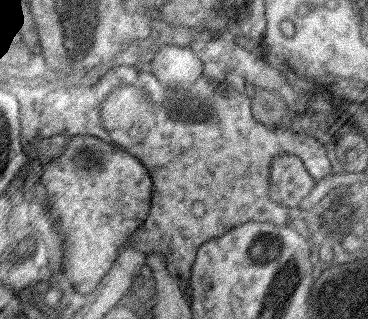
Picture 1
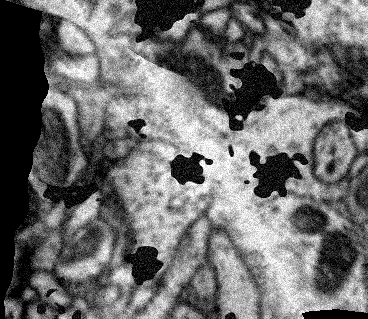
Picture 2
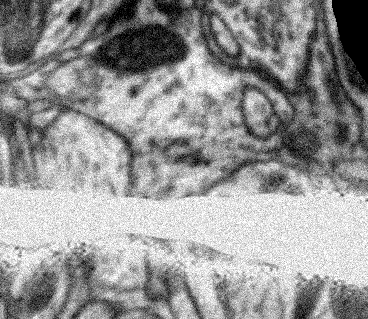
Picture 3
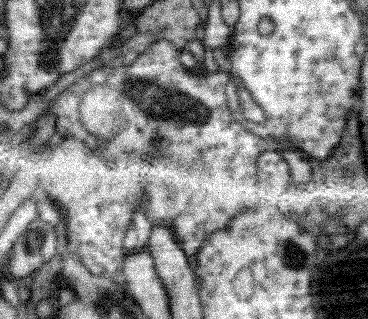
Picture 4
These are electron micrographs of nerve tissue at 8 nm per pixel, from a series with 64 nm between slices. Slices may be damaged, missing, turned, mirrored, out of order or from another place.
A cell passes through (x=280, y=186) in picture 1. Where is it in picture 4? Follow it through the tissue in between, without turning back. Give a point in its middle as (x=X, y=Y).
(x=273, y=172)

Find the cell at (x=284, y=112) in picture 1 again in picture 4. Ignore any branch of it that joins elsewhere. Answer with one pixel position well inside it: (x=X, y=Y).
(x=305, y=76)

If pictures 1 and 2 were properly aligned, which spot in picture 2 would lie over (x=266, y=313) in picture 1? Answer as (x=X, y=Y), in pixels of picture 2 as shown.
(x=326, y=279)

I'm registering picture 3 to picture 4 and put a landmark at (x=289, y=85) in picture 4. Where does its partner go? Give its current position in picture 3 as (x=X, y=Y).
(x=259, y=15)

